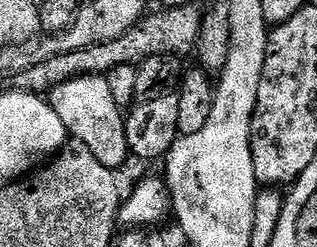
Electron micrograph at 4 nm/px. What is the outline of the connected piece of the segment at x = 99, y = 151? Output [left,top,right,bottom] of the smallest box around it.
[50,75,130,169]

